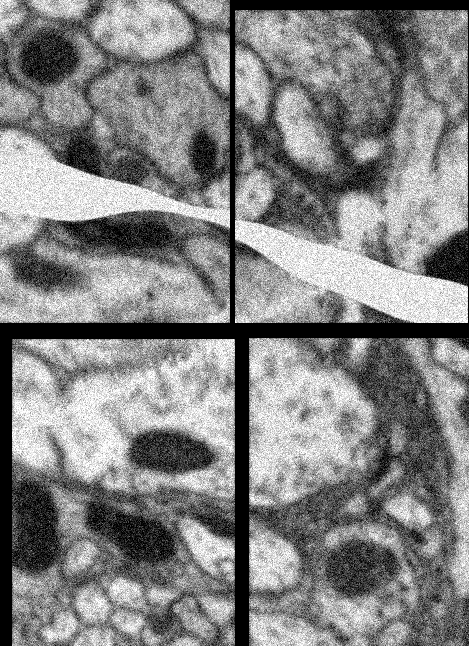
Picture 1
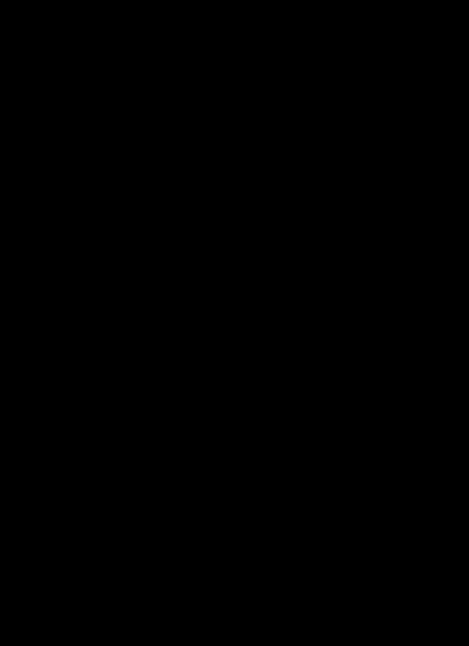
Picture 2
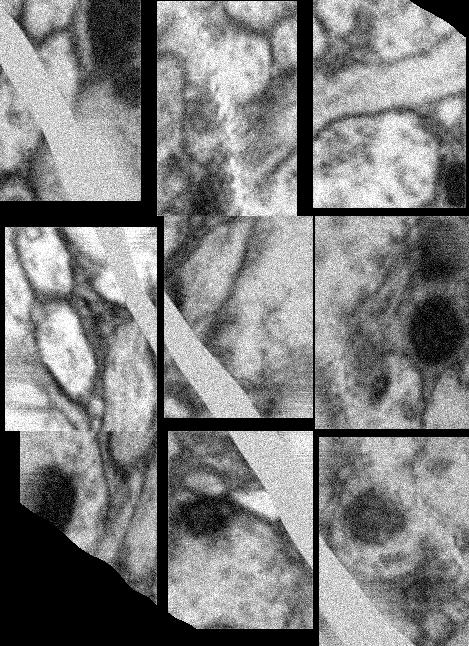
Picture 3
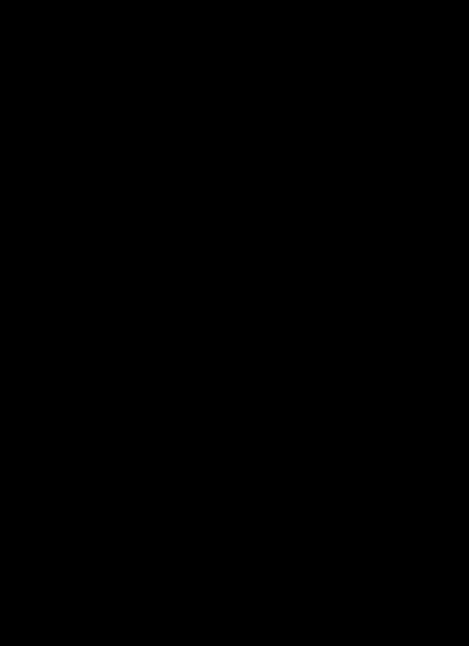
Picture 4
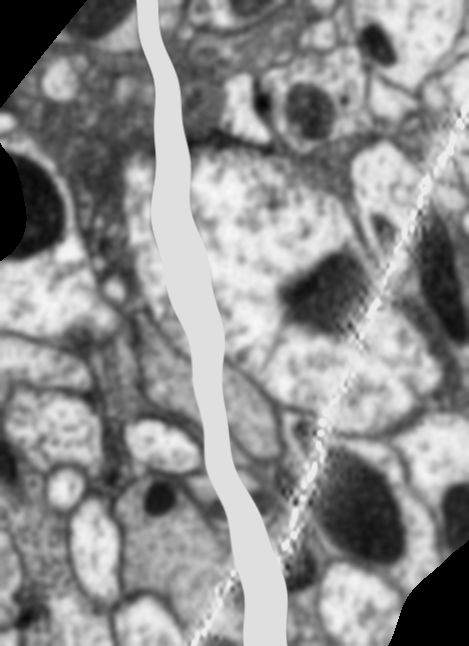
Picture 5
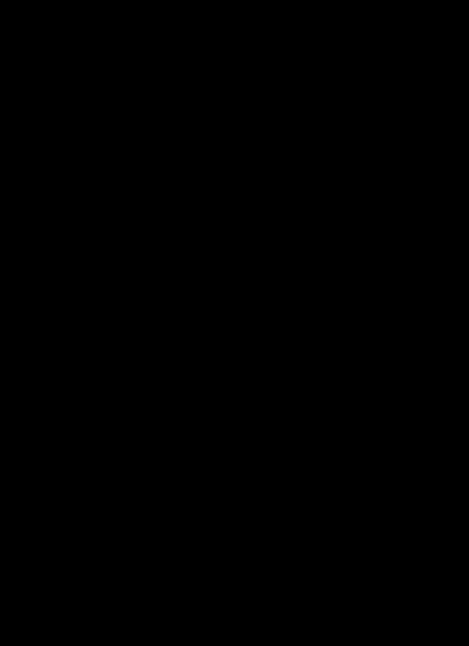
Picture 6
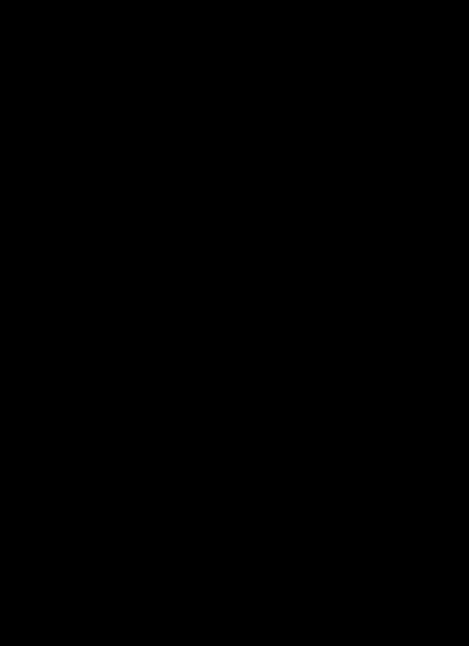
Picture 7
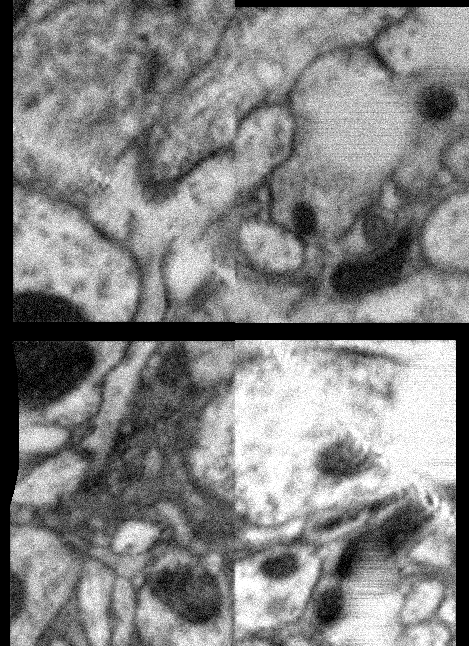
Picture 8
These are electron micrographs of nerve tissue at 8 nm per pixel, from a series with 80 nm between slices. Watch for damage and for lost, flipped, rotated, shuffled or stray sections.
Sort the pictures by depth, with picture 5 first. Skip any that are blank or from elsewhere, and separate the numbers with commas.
5, 1, 8, 3

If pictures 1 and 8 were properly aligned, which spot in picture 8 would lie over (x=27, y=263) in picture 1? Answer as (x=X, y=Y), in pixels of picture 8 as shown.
(x=451, y=274)

